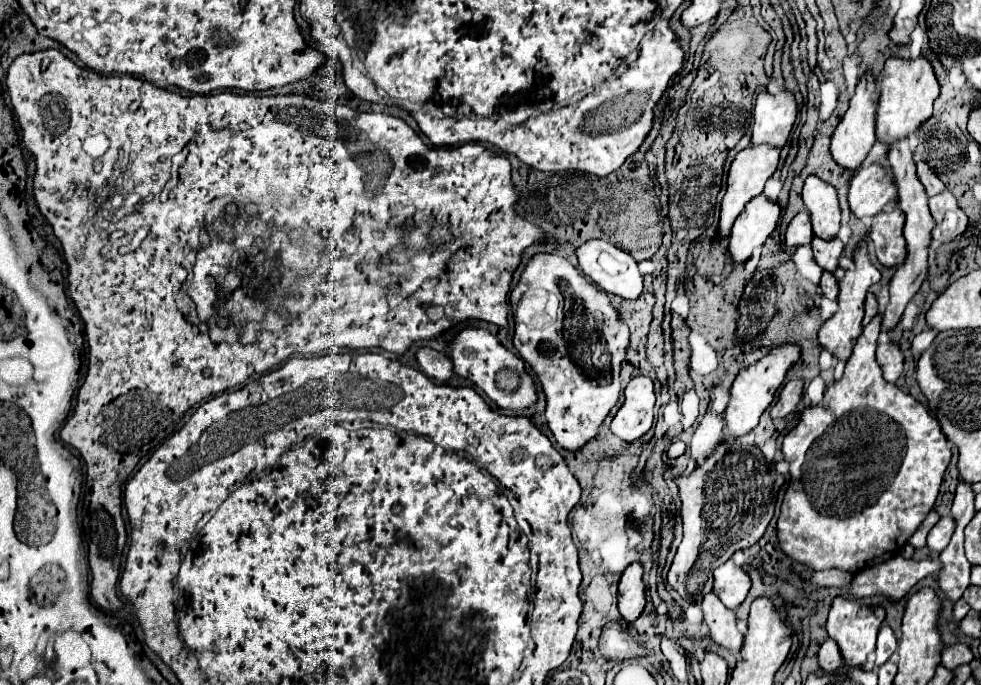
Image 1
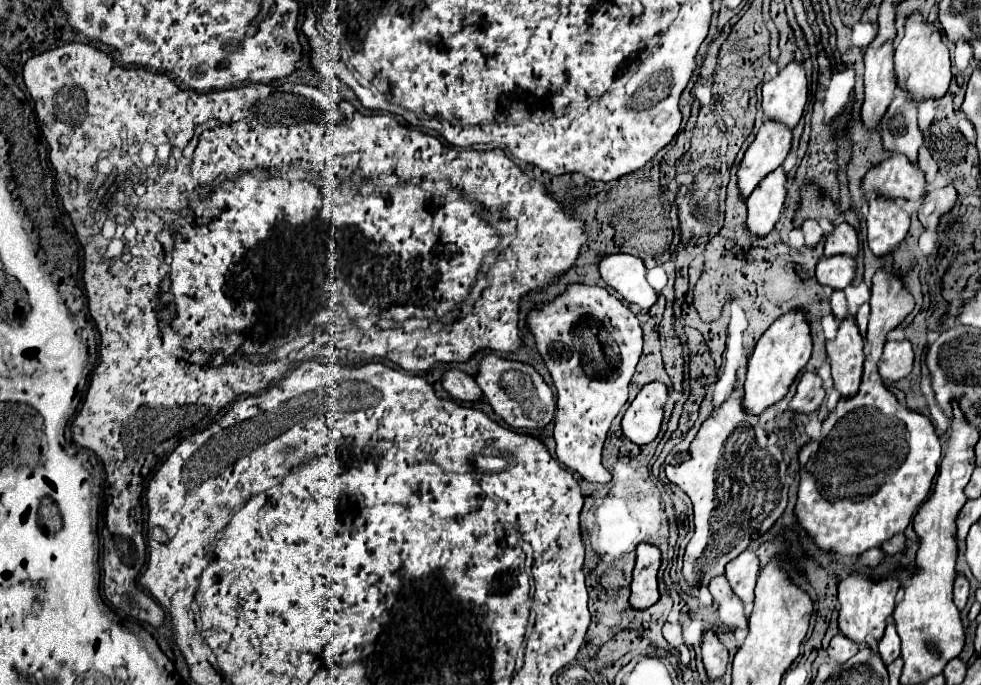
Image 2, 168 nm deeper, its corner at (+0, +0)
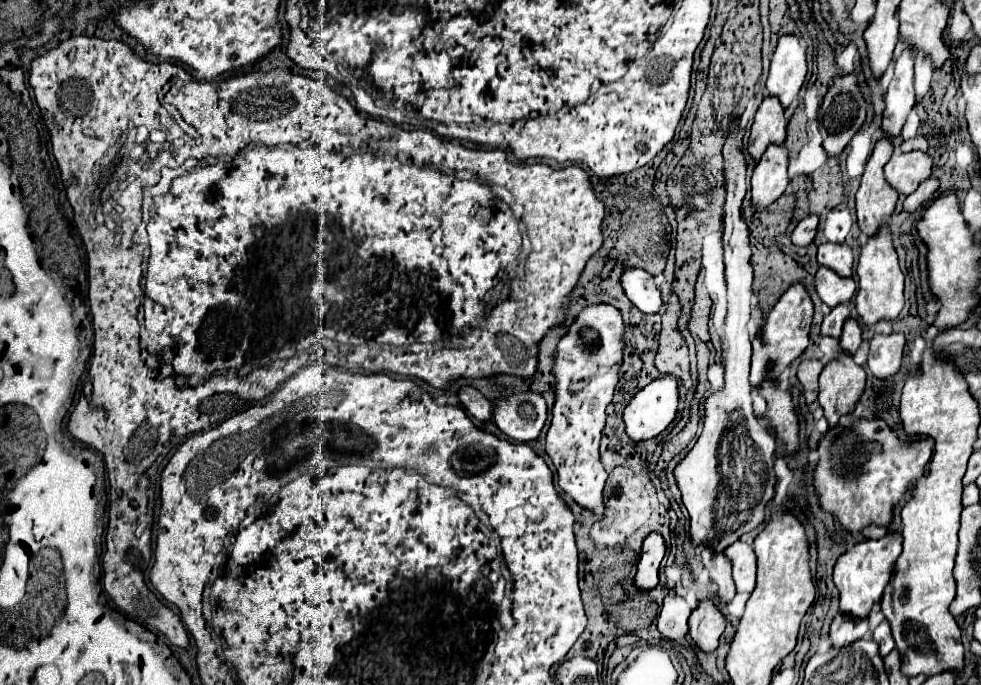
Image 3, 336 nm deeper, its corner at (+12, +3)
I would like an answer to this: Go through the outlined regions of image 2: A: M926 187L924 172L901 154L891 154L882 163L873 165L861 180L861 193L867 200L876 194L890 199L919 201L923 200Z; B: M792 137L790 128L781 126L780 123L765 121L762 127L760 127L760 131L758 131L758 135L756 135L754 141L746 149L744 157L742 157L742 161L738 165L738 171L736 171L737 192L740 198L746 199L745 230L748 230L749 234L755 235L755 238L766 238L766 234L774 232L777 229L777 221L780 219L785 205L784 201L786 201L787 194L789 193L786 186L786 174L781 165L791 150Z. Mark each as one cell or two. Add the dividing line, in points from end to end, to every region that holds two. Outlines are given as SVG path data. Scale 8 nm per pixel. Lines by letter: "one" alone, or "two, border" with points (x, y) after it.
A: one
B: two, border (780, 166), (772, 170), (751, 191), (746, 199)

